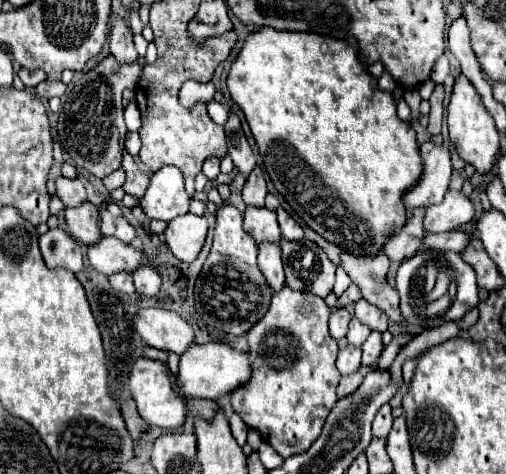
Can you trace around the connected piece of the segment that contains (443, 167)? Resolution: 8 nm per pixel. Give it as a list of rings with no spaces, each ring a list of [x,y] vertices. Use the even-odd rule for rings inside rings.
[[[431,141],[419,147],[423,159],[423,175],[409,191],[403,193],[405,209],[429,207],[443,201],[443,195],[451,181],[451,157],[447,147],[433,145]]]

